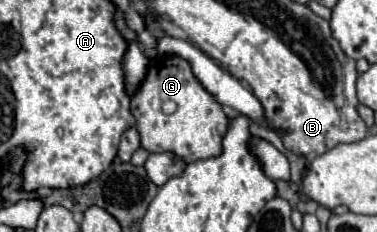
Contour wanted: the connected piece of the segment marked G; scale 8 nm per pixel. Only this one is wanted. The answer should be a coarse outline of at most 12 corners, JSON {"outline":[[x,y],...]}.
{"outline":[[181,57],[131,99],[149,153],[221,155],[229,119]]}

